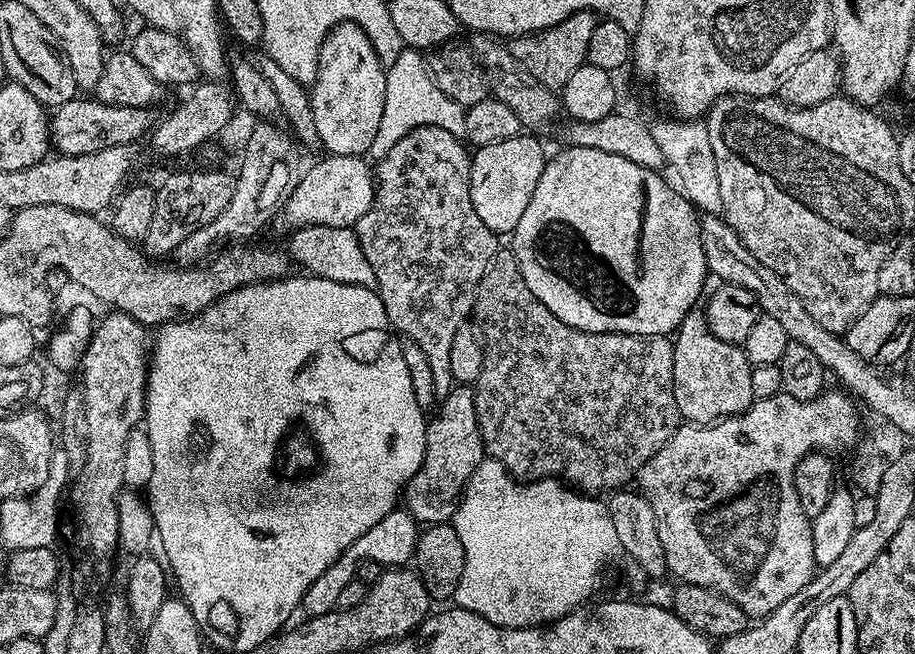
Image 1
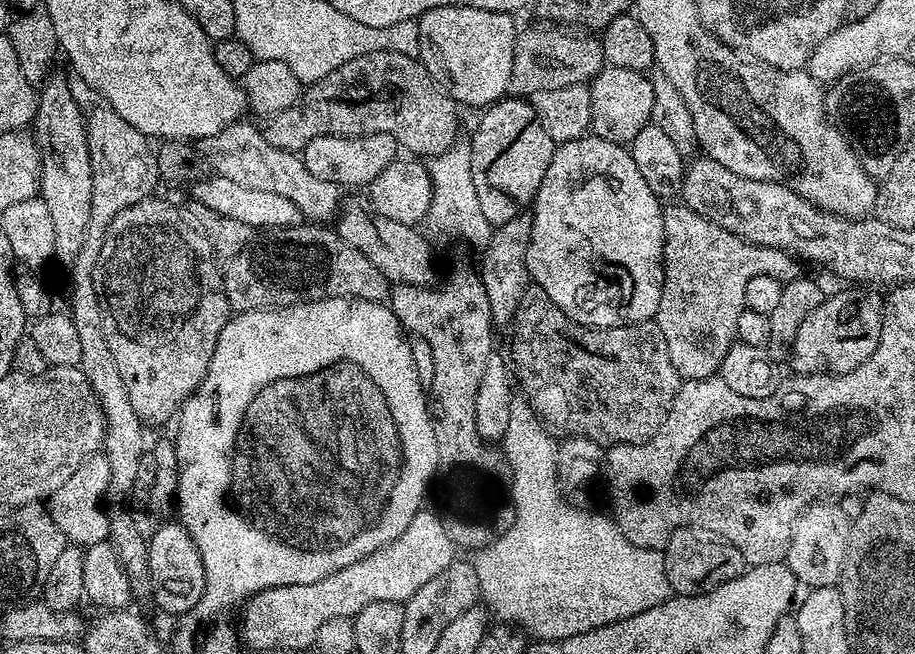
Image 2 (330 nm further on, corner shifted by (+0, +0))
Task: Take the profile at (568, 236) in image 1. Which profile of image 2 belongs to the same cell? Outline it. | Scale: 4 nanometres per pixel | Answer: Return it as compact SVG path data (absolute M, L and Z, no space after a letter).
M594 134L557 144L556 152L550 158L550 170L546 170L546 178L542 178L542 186L538 190L530 215L532 241L526 250L526 266L531 283L542 286L542 290L550 294L550 302L554 302L554 306L562 309L571 320L585 324L588 328L617 328L627 324L641 324L655 317L664 285L664 208L661 198L650 190L642 178L641 171L636 167L634 158L625 145L606 142Z

